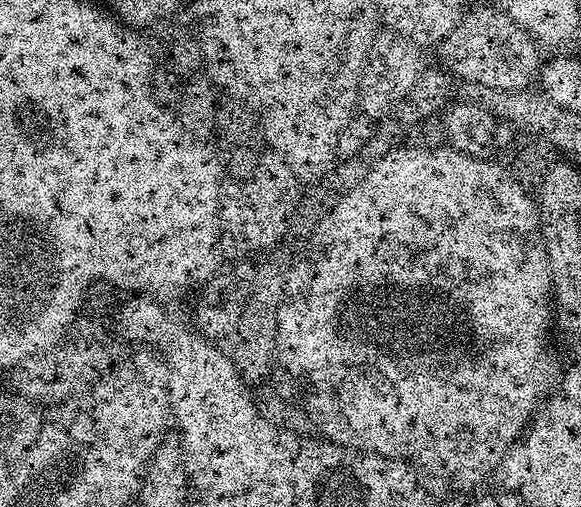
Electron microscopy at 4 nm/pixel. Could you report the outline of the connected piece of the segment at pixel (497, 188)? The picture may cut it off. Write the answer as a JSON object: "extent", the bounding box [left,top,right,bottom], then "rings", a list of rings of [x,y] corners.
{"extent":[276,145,562,491],"rings":[[[401,145],[390,153],[386,153],[386,157],[382,157],[382,161],[378,161],[378,165],[374,165],[374,169],[370,169],[370,173],[366,173],[364,180],[355,189],[350,189],[350,193],[346,193],[346,197],[342,197],[342,201],[338,201],[338,205],[334,205],[334,209],[330,209],[330,213],[326,213],[326,217],[322,217],[322,221],[318,221],[312,238],[303,248],[300,258],[296,260],[294,269],[286,281],[286,293],[282,305],[278,309],[278,349],[276,354],[285,369],[291,371],[301,380],[308,379],[306,406],[312,415],[312,420],[316,422],[316,431],[329,443],[353,447],[355,451],[370,451],[374,455],[405,461],[424,459],[424,467],[430,474],[441,475],[444,479],[453,479],[460,491],[468,491],[471,487],[478,486],[487,475],[489,478],[495,472],[498,461],[502,461],[515,448],[518,440],[537,414],[538,408],[551,396],[562,375],[562,363],[556,360],[554,352],[548,351],[548,334],[553,334],[554,331],[552,278],[546,257],[546,245],[540,228],[540,208],[537,200],[516,180],[515,175],[505,164],[503,167],[500,163],[492,162],[491,158],[475,159],[466,153],[458,153],[447,145],[438,149],[418,149],[411,145]]]}

